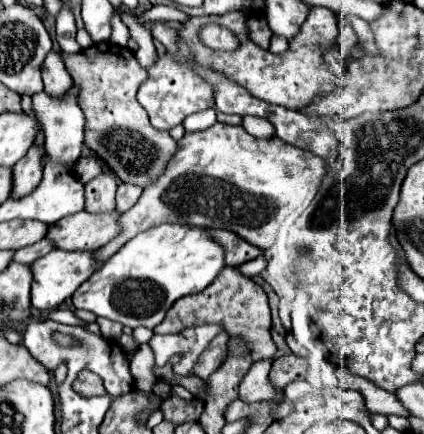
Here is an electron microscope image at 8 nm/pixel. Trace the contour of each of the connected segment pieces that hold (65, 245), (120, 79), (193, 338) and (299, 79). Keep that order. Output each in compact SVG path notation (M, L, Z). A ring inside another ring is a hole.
M80 211L52 223L46 239L56 243L56 249L64 251L96 251L118 235L118 215L118 211L102 215Z
M94 43L80 53L62 53L68 73L72 73L74 85L78 87L78 105L84 111L84 141L108 167L118 175L122 183L146 187L150 185L168 165L178 149L178 143L168 131L158 131L150 125L148 113L138 103L136 93L148 73L136 61L128 47L114 43Z
M196 325L188 327L174 335L152 335L150 347L156 357L156 365L162 367L170 361L170 357L180 355L180 361L174 365L174 373L192 375L192 367L198 361L200 353L206 345L222 331L220 325Z
M312 7L308 19L304 21L304 27L300 27L300 35L292 39L288 51L282 55L272 55L270 51L264 51L250 41L246 29L246 17L240 11L232 11L228 15L188 19L180 29L180 55L188 57L190 63L198 63L218 73L224 73L226 77L248 89L258 99L300 111L300 107L308 107L312 99L336 91L334 81L338 79L328 71L328 63L324 61L324 51L336 47L336 37L338 37L336 13L324 7ZM204 23L220 23L224 27L230 27L230 31L234 31L234 35L240 37L240 51L212 51L210 47L204 47L204 43L200 43L198 39L198 29Z

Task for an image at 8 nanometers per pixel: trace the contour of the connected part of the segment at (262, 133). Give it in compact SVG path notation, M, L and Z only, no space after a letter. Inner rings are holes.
M244 115L242 117L242 127L256 139L272 139L276 135L276 129L268 119L254 117L254 115Z

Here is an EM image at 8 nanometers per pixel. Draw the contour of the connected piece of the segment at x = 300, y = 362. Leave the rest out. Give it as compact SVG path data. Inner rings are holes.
M284 355L272 361L272 369L270 369L270 383L274 389L284 391L284 387L300 377L304 377L306 373L306 363L302 357L298 355Z

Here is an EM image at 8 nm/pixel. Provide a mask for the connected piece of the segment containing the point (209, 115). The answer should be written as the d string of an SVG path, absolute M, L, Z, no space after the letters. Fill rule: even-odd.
M208 109L208 111L200 111L200 113L186 117L182 125L186 131L204 131L204 129L212 127L214 123L216 123L216 111Z

